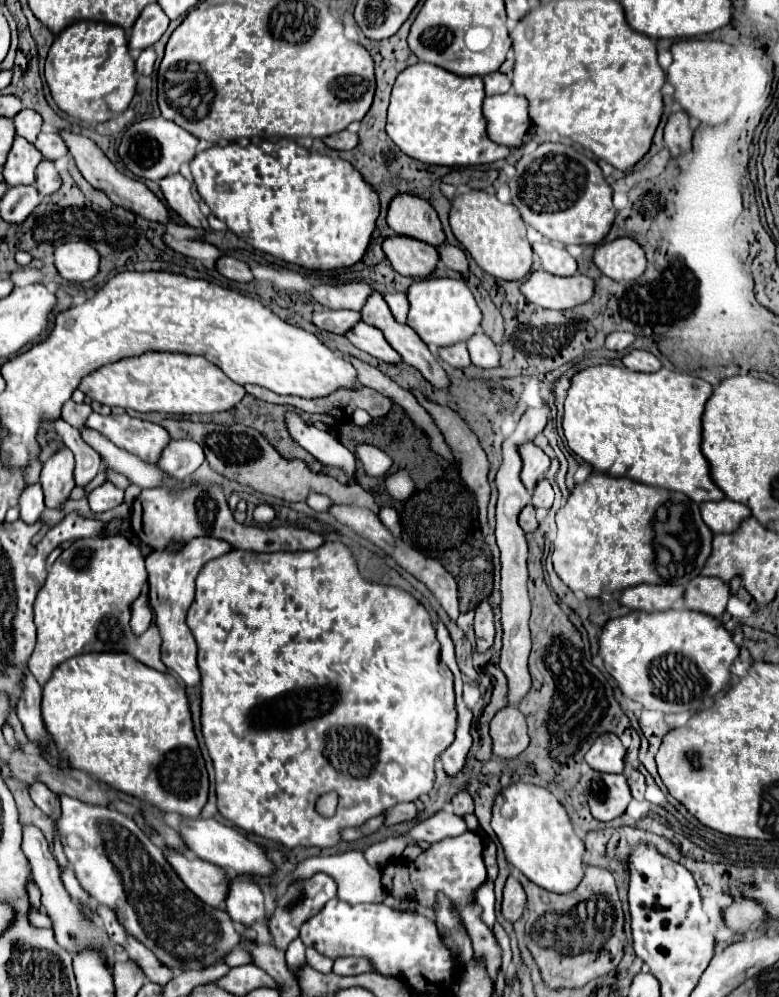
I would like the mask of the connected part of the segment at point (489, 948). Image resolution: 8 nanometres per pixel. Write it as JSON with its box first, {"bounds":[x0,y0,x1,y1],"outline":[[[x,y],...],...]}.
{"bounds":[382,831,502,981],"outline":[[[466,831],[458,837],[452,839],[444,839],[440,843],[434,843],[428,851],[424,851],[416,861],[408,861],[404,857],[398,857],[396,861],[390,861],[384,869],[382,869],[382,883],[386,887],[386,891],[394,897],[412,897],[418,899],[420,903],[434,907],[434,899],[436,899],[436,891],[444,891],[456,911],[460,913],[472,943],[474,943],[474,955],[476,957],[484,957],[486,959],[486,967],[488,973],[492,977],[492,981],[496,979],[496,971],[500,967],[500,959],[502,959],[502,951],[496,945],[494,935],[488,931],[488,927],[480,921],[478,917],[478,907],[472,905],[472,893],[478,885],[482,885],[482,881],[486,881],[486,865],[484,865],[484,843],[482,837],[474,831]]]}

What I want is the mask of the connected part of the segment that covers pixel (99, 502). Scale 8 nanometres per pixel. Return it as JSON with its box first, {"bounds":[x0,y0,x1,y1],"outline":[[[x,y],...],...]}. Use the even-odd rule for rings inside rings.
{"bounds":[88,483,124,513],"outline":[[[104,483],[88,495],[88,503],[90,503],[92,513],[104,513],[108,509],[118,507],[122,501],[124,501],[124,491],[112,483]]]}

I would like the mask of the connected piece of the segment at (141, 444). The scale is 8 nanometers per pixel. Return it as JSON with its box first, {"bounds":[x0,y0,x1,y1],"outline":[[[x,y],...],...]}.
{"bounds":[88,413,170,463],"outline":[[[90,413],[88,425],[106,435],[114,445],[128,449],[146,463],[156,463],[164,447],[170,443],[170,435],[164,427],[150,421],[134,419],[126,413],[108,417],[100,413]]]}

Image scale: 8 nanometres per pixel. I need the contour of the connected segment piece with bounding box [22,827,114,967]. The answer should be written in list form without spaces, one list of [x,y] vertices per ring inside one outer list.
[[[24,827],[24,841],[22,841],[22,851],[30,861],[32,867],[32,877],[34,883],[38,885],[40,893],[42,893],[42,907],[48,911],[50,919],[52,919],[52,929],[56,933],[56,941],[58,945],[62,945],[66,951],[70,953],[78,953],[82,949],[98,949],[104,957],[106,957],[106,965],[114,965],[114,951],[110,945],[110,939],[106,937],[106,931],[100,925],[94,925],[94,921],[90,921],[90,917],[86,917],[78,905],[72,903],[68,891],[64,889],[62,877],[60,877],[60,867],[56,863],[56,859],[52,857],[50,849],[48,849],[48,841],[44,839],[44,835],[40,833],[38,827]]]

